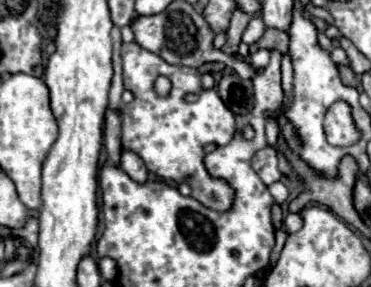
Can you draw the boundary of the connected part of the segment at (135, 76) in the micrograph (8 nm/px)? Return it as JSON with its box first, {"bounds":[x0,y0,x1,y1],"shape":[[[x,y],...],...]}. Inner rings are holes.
{"bounds":[122,43,236,211],"shape":[[[122,43],[124,61],[124,89],[132,91],[132,103],[124,105],[122,147],[140,153],[148,171],[162,179],[176,183],[188,181],[192,197],[202,205],[228,211],[232,205],[232,187],[222,179],[212,179],[204,169],[204,147],[208,143],[228,145],[234,139],[236,123],[232,111],[220,101],[216,89],[202,87],[202,75],[194,67],[170,65],[160,55],[140,47],[138,43]],[[158,75],[166,75],[172,81],[172,89],[166,97],[158,95],[154,81]],[[186,95],[196,95],[196,101],[186,101]]]}

